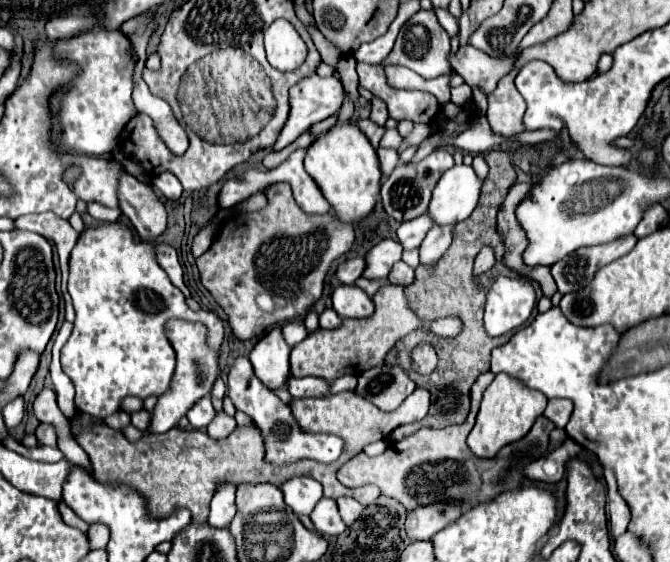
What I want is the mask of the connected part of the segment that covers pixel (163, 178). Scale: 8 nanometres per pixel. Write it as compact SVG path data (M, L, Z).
M162 172L158 176L152 178L152 184L168 198L168 200L178 200L180 194L182 194L182 186L180 186L180 180L170 174L170 172Z

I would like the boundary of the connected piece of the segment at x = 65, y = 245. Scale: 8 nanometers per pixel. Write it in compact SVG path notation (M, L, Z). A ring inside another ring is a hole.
M44 212L44 214L26 214L14 220L14 228L16 230L28 230L28 232L36 232L42 234L44 238L50 238L60 254L60 268L62 274L66 278L68 274L68 260L70 260L70 252L74 248L74 244L78 242L78 232L70 226L68 220L52 214L52 212Z

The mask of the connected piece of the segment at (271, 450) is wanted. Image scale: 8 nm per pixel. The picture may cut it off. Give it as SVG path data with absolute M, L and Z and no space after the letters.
M240 356L234 360L230 372L228 372L228 392L226 392L234 406L248 414L254 424L262 430L264 444L266 444L266 460L276 466L292 464L302 458L312 458L318 462L334 462L344 448L344 442L332 434L308 434L302 432L292 416L292 410L288 404L284 404L268 386L260 382L260 378L254 374L254 368L246 356Z

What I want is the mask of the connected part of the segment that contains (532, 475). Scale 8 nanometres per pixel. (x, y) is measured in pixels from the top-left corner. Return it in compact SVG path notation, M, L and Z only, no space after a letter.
M566 438L560 448L556 448L548 456L542 456L536 462L528 464L524 468L524 474L526 474L526 478L530 481L554 484L554 482L558 482L564 476L566 462L570 458L578 456L580 450L582 450L582 446L578 446L572 438Z

